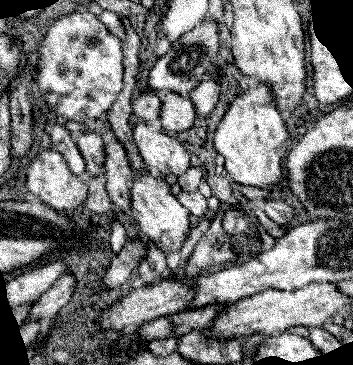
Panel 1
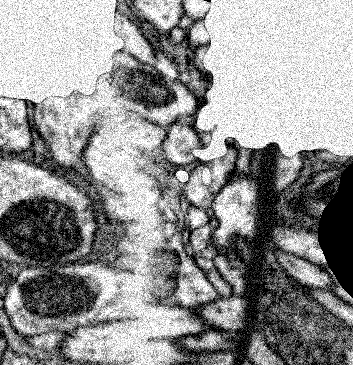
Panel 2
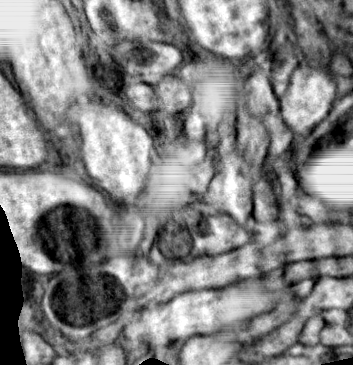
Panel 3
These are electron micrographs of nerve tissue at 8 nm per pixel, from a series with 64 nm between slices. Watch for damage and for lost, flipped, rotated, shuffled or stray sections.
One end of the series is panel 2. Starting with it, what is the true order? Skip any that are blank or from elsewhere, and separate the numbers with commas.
2, 1, 3

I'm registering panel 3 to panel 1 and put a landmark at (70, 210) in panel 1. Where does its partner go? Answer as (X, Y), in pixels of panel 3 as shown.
(311, 126)

